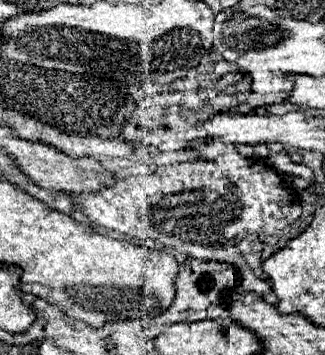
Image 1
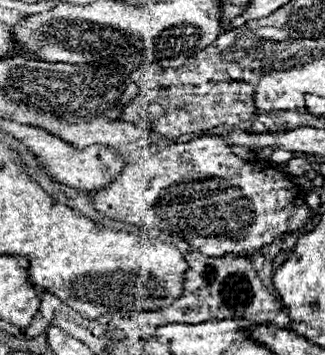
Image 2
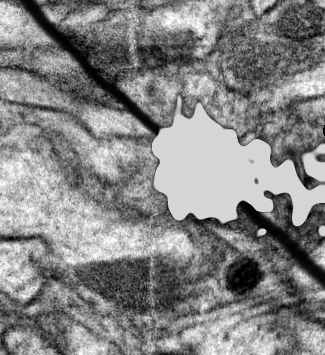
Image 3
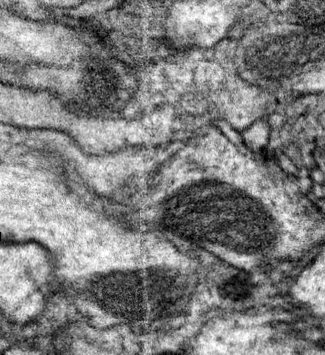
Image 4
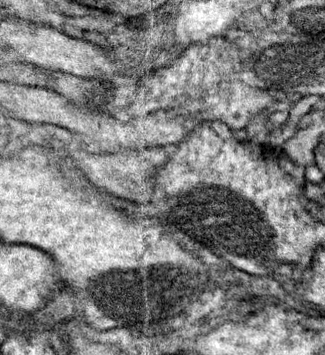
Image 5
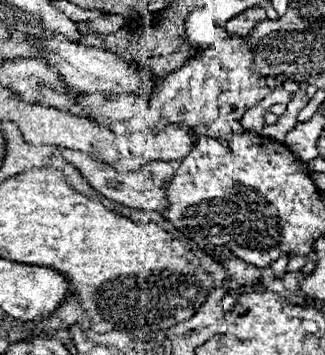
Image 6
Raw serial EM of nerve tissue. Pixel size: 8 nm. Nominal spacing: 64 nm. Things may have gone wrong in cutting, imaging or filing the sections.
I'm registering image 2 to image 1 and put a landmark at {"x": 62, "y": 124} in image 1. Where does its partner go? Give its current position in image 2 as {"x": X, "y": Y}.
{"x": 60, "y": 113}

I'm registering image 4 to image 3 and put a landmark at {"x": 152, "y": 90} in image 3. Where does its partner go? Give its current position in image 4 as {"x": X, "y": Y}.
{"x": 166, "y": 78}

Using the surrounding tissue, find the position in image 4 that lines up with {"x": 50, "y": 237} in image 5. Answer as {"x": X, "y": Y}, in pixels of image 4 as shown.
{"x": 57, "y": 237}

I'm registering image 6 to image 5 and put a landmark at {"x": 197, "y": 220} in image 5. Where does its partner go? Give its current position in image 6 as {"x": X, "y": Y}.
{"x": 201, "y": 230}

